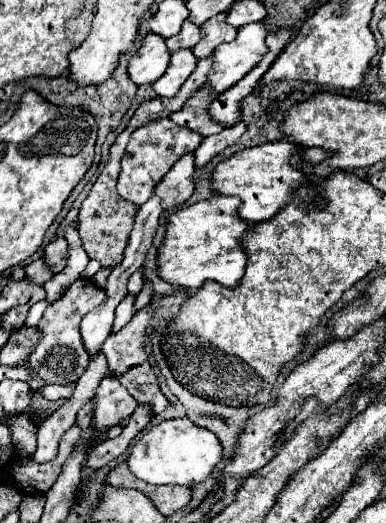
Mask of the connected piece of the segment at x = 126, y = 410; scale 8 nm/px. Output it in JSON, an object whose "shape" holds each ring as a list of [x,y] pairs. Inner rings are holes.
{"shape":[[[107,376],[101,380],[93,402],[93,444],[97,442],[97,436],[107,432],[111,426],[127,420],[137,408],[133,396],[129,396],[129,392],[115,376]]]}

